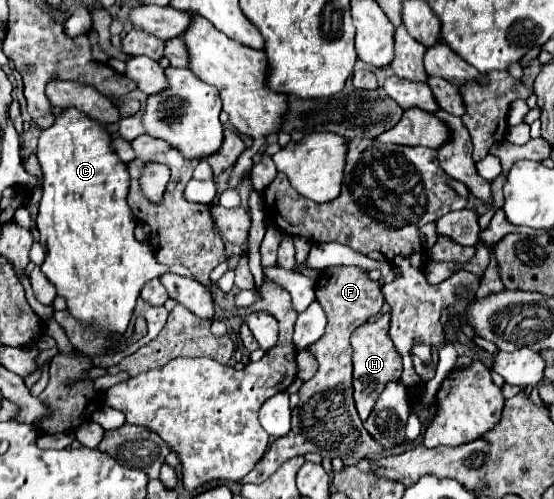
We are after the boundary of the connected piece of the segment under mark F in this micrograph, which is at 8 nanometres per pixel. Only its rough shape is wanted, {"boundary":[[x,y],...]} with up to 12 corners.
{"boundary":[[362,267],[322,271],[318,371],[300,387],[292,429],[242,483],[292,457],[376,459],[352,399],[356,327],[384,295]]}

